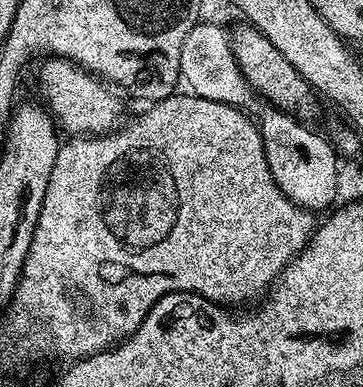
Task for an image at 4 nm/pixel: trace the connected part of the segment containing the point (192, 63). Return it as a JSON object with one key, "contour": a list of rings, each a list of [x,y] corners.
{"contour":[[[197,23],[187,34],[181,51],[181,80],[189,83],[188,91],[194,96],[231,104],[235,108],[249,110],[255,101],[255,93],[243,78],[231,50],[230,33],[220,24]]]}

